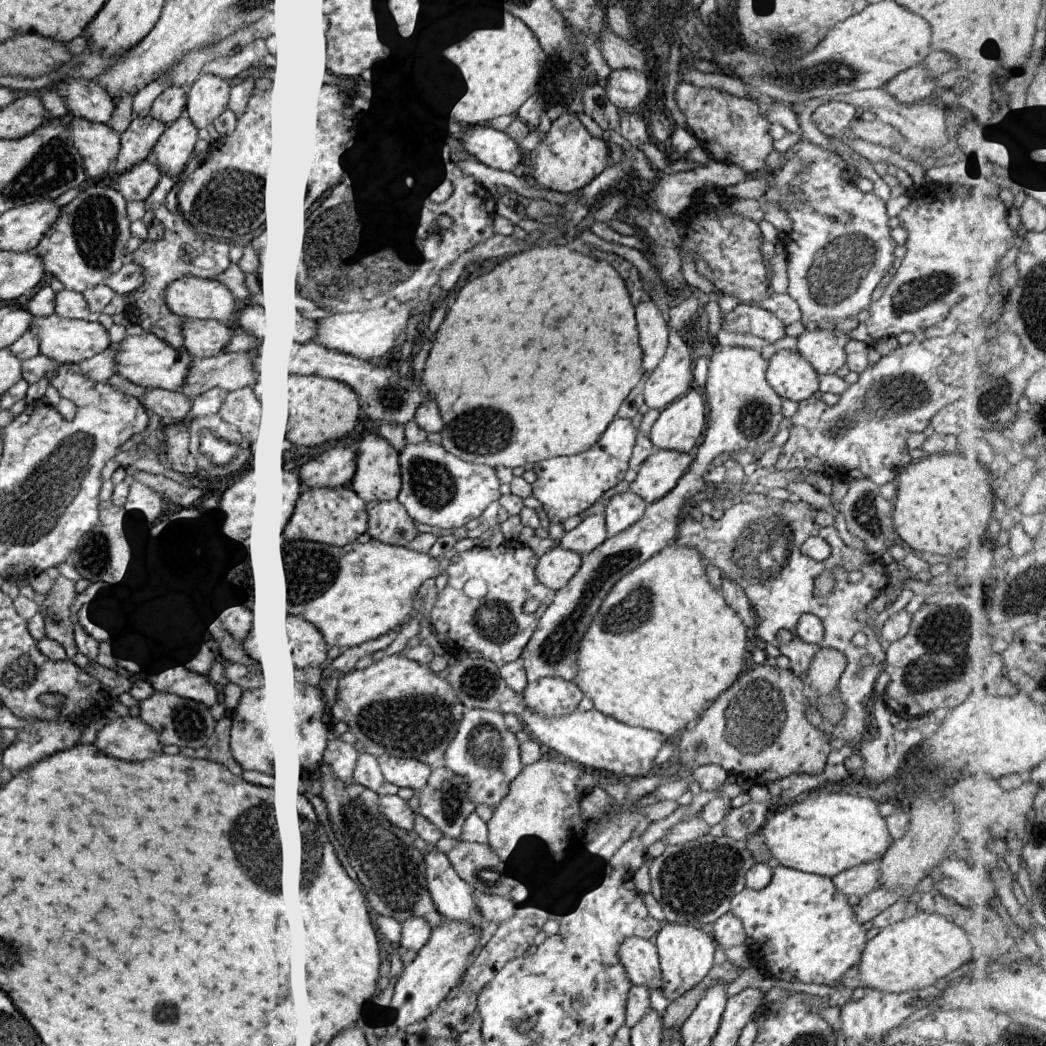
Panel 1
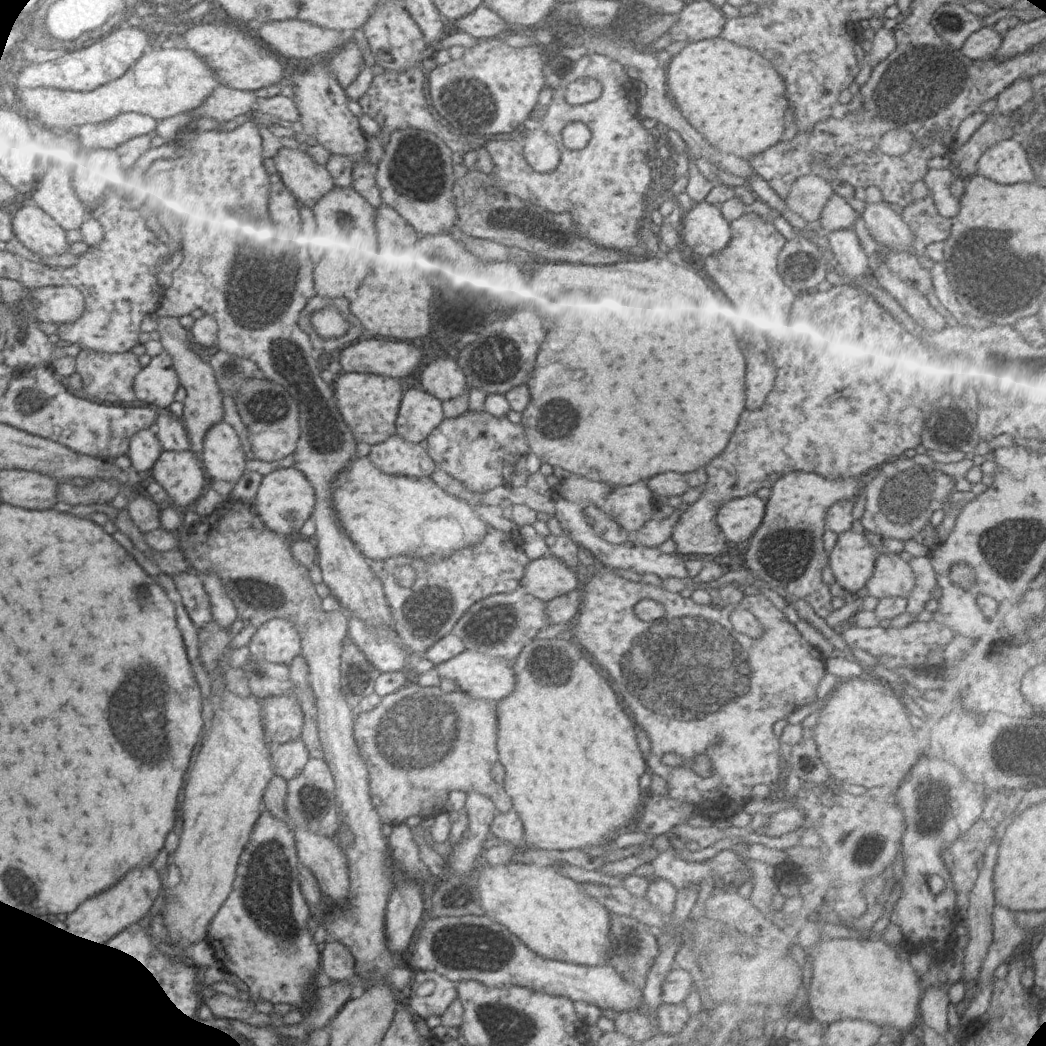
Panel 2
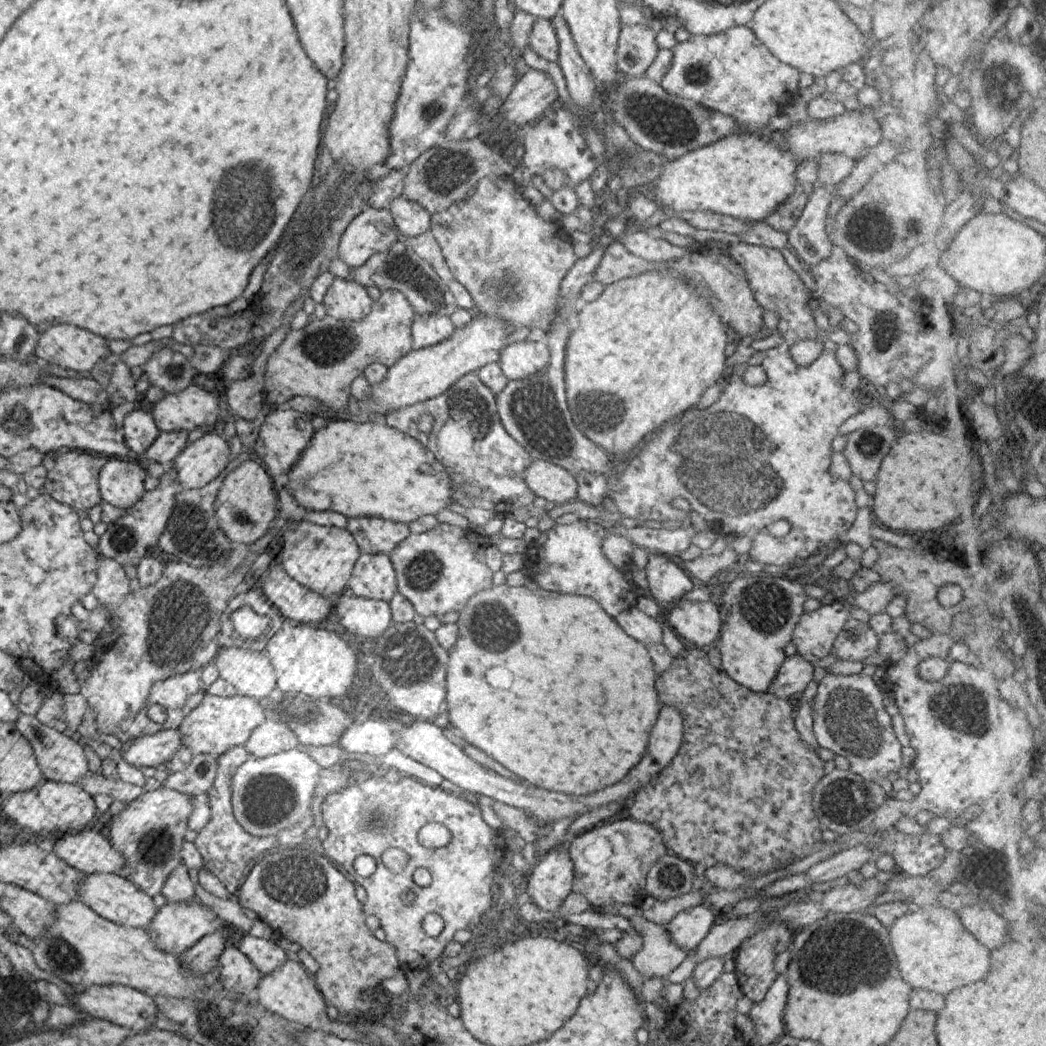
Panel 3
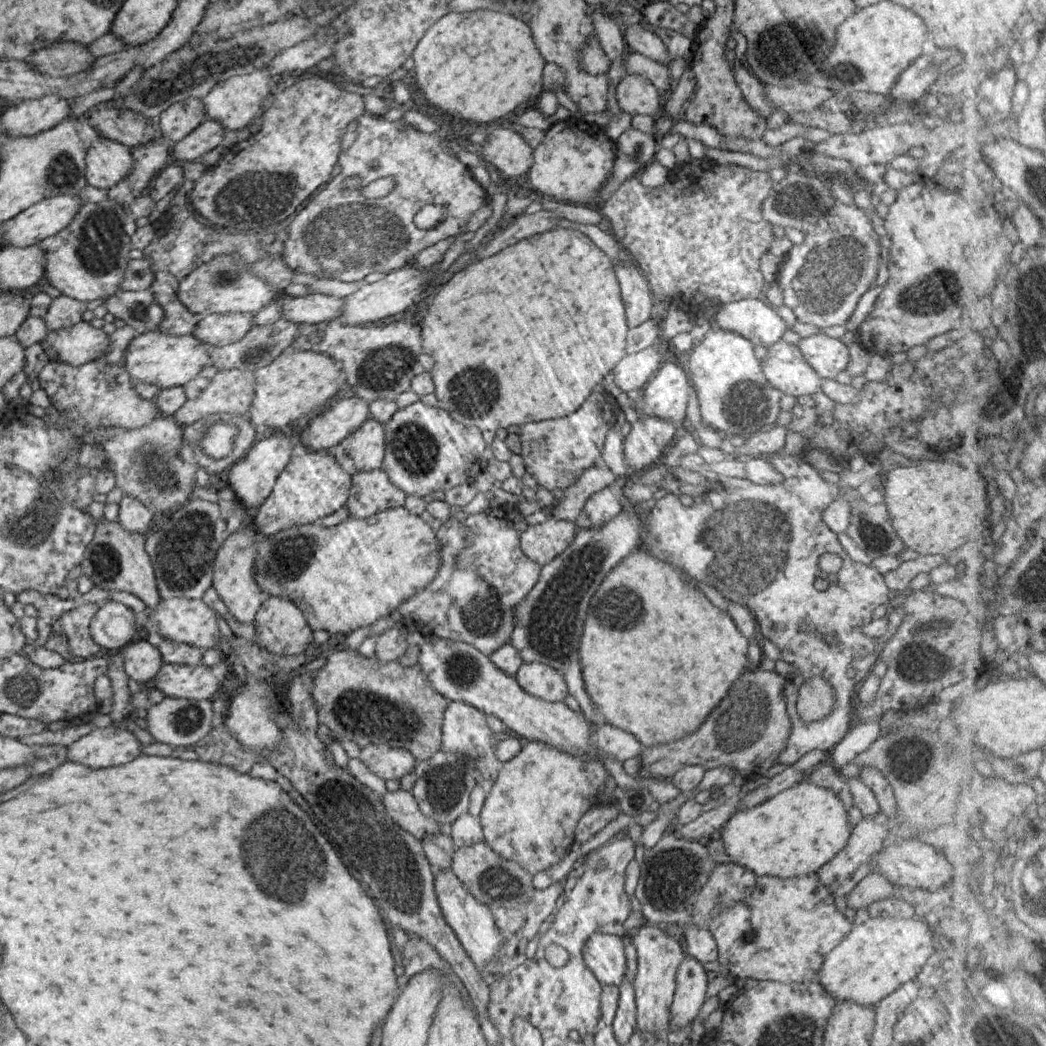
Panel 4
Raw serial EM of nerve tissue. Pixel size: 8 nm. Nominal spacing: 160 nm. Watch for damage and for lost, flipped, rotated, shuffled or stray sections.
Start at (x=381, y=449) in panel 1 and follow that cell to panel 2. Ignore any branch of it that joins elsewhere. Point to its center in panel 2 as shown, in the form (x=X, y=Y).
(x=419, y=414)

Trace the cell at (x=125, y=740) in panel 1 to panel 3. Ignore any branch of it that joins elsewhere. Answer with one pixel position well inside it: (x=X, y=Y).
(x=79, y=349)

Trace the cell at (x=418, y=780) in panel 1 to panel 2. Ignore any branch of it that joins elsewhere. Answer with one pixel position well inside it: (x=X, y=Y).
(x=276, y=642)

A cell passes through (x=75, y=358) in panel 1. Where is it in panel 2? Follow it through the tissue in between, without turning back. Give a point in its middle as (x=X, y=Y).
(x=308, y=181)

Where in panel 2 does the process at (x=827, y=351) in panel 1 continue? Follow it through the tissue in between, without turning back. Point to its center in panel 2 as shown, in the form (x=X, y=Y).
(x=892, y=576)

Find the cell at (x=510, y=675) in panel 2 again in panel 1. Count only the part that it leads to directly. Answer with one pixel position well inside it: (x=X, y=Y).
(x=551, y=697)

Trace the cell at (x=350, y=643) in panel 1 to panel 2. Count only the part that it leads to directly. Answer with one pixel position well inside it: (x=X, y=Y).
(x=385, y=516)

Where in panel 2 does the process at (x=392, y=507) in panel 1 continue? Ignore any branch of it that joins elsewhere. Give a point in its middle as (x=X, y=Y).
(x=396, y=456)

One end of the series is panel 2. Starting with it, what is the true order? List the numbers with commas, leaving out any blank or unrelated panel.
2, 3, 4, 1

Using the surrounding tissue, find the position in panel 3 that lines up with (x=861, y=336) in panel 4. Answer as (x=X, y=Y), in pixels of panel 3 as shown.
(x=880, y=667)

